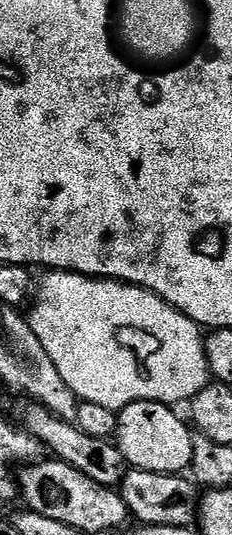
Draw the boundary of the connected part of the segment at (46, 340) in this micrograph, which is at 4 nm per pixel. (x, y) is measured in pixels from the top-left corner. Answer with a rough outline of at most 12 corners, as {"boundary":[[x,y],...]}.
{"boundary":[[48,270],[28,324],[80,402],[177,406],[201,325],[123,280]]}

